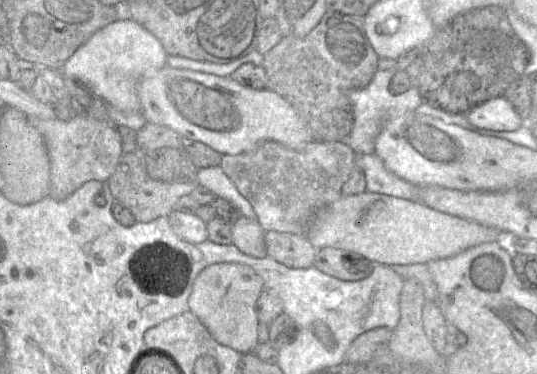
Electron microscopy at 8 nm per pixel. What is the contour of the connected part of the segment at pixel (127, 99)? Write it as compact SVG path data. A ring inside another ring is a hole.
M117 20L95 32L60 67L62 76L85 83L108 105L127 113L141 112L138 82L167 65L167 52L161 42L134 20Z

